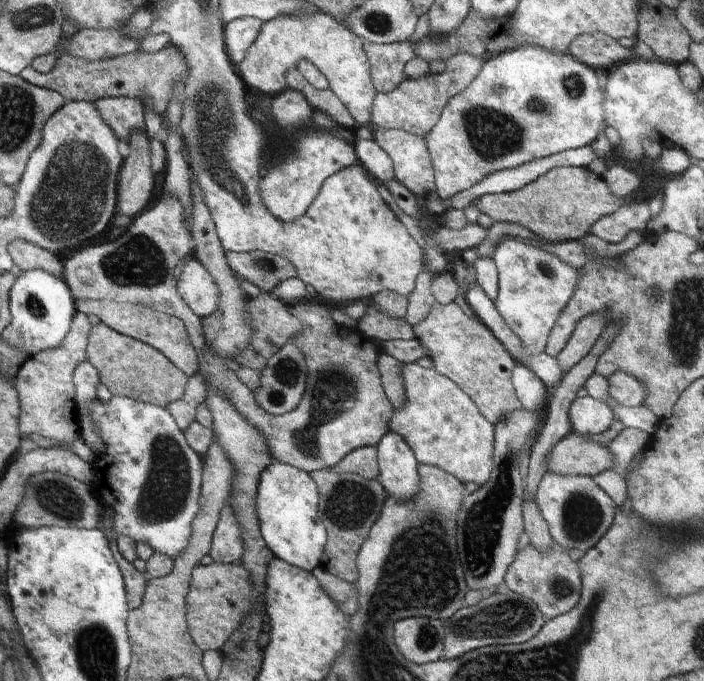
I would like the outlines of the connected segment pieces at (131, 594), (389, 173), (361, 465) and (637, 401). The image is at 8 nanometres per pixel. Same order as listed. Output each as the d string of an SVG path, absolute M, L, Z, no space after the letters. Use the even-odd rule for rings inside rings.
M110 540L108 545L123 576L129 610L138 608L142 602L145 591L144 587L148 576L146 573L139 573L138 570L135 569L133 563L128 562L122 554L120 554L118 546L116 546L116 540Z
M355 138L354 144L355 153L374 176L380 178L383 184L387 184L389 180L395 178L395 172L392 159L376 144L374 139L365 140Z
M372 445L357 448L331 469L337 473L354 473L367 479L378 479L381 474L377 461L377 448Z
M617 370L609 376L607 381L609 384L609 398L616 405L639 407L644 405L646 397L649 396L647 386L625 370Z

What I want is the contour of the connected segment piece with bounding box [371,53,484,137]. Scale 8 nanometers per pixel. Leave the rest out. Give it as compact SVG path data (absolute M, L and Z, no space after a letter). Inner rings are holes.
M458 53L445 62L446 68L442 74L430 72L416 80L402 81L392 92L378 93L373 102L371 124L375 128L402 129L425 137L438 122L446 103L472 84L483 64L484 60L480 57Z

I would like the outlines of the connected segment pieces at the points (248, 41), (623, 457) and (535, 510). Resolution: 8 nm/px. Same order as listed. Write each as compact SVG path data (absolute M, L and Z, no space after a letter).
M253 16L240 17L224 24L225 49L235 65L243 61L247 50L258 38L262 25L263 21Z
M624 428L620 434L607 444L608 450L614 455L616 466L614 470L618 474L630 466L633 459L637 458L644 450L651 448L653 436L637 428Z
M534 497L526 499L523 503L523 521L524 530L530 538L530 545L541 551L548 550L553 538Z

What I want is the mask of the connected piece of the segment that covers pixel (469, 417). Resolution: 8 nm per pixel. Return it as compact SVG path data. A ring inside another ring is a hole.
M416 362L408 363L403 364L402 374L407 399L400 410L393 410L389 430L402 435L419 463L437 466L463 483L474 482L482 486L490 478L493 469L493 424L480 414L474 401L453 380L434 369L425 369Z

